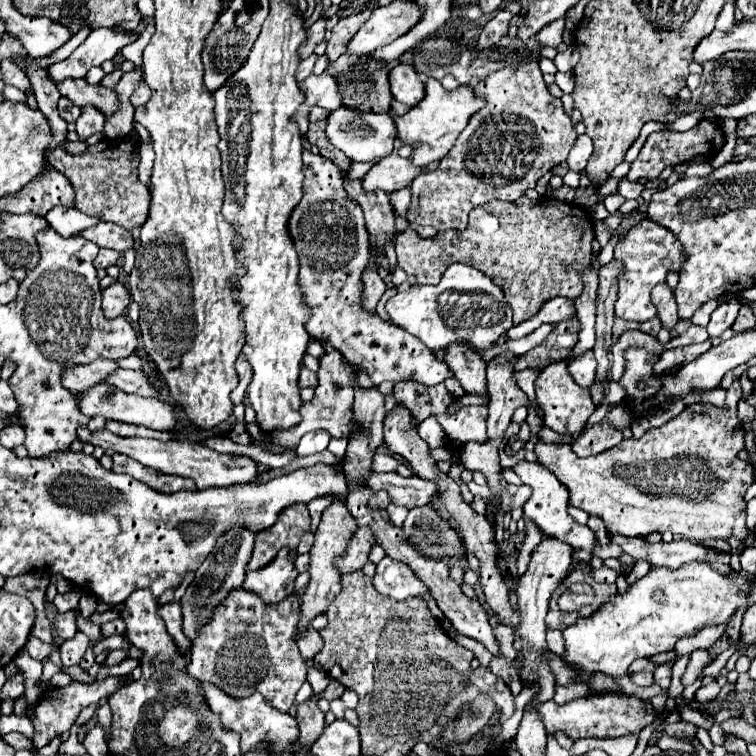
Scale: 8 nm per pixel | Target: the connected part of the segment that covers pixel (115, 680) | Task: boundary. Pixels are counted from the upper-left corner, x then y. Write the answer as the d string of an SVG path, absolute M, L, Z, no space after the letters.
M108 677L108 679L102 679L102 681L94 681L94 683L70 683L66 687L56 687L56 689L48 689L42 693L42 699L40 703L36 705L36 715L34 715L34 745L40 749L44 747L46 743L52 741L54 735L58 733L66 733L72 723L76 721L78 713L88 707L88 705L100 705L102 701L106 701L116 689L124 687L124 679L122 677Z

